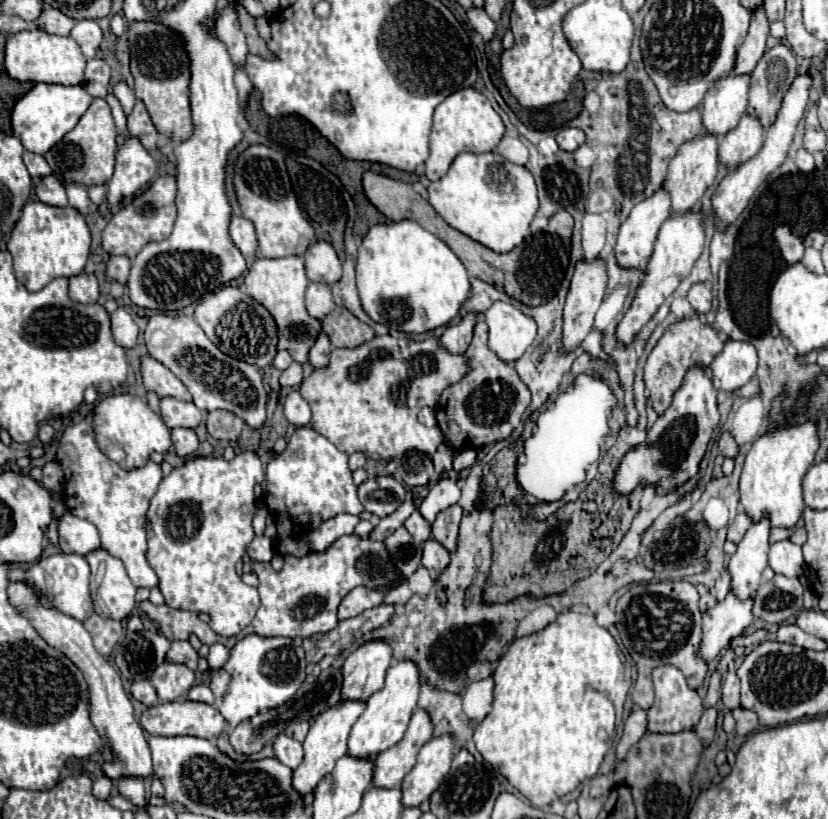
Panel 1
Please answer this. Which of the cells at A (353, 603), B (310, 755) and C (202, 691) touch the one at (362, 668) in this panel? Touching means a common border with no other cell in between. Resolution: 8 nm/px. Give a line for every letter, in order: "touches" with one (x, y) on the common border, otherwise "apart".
A: apart
B: touches (353, 699)
C: apart

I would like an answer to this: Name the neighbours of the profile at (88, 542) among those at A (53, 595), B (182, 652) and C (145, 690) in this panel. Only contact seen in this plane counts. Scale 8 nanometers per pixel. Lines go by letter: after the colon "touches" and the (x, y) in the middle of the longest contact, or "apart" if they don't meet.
A: touches (70, 553)
B: apart
C: apart

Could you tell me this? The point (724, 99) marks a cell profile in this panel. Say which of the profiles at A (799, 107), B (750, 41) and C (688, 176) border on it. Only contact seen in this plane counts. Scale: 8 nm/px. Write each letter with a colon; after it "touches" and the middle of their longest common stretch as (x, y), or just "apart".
A: apart
B: touches (742, 72)
C: touches (711, 132)

